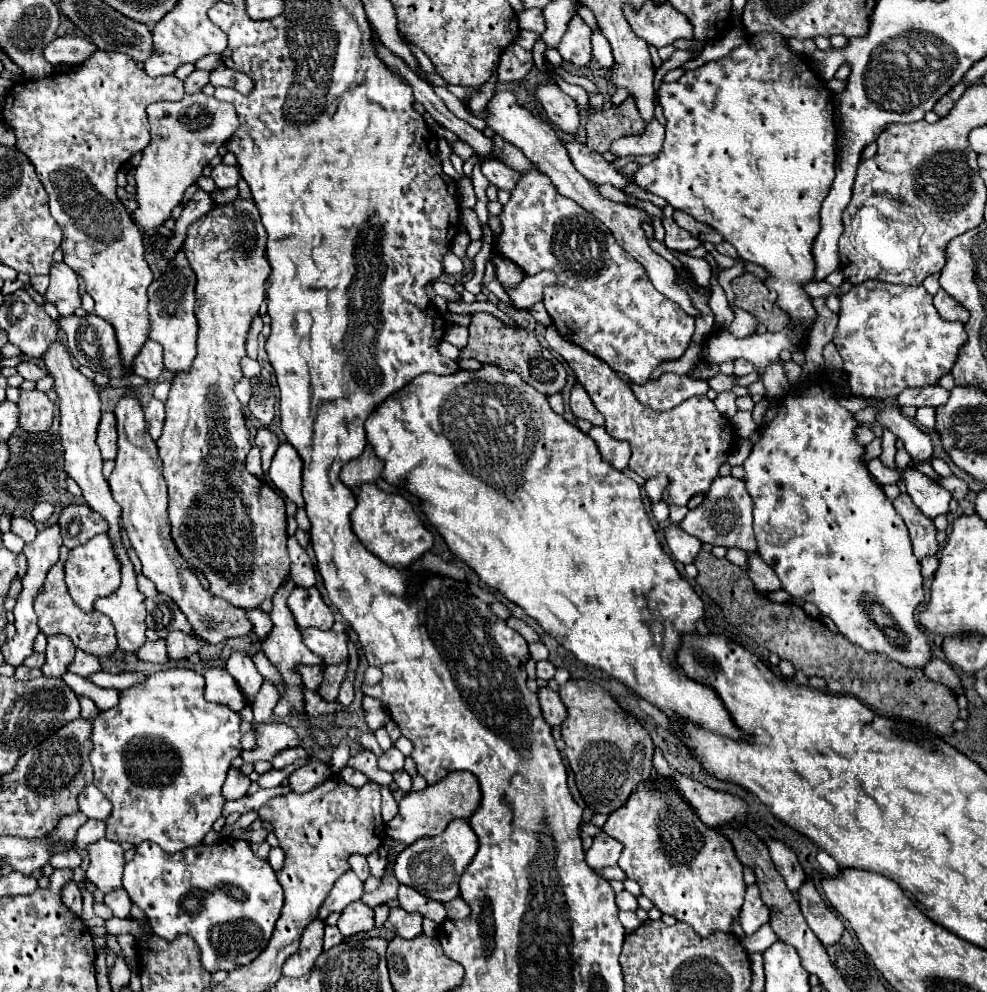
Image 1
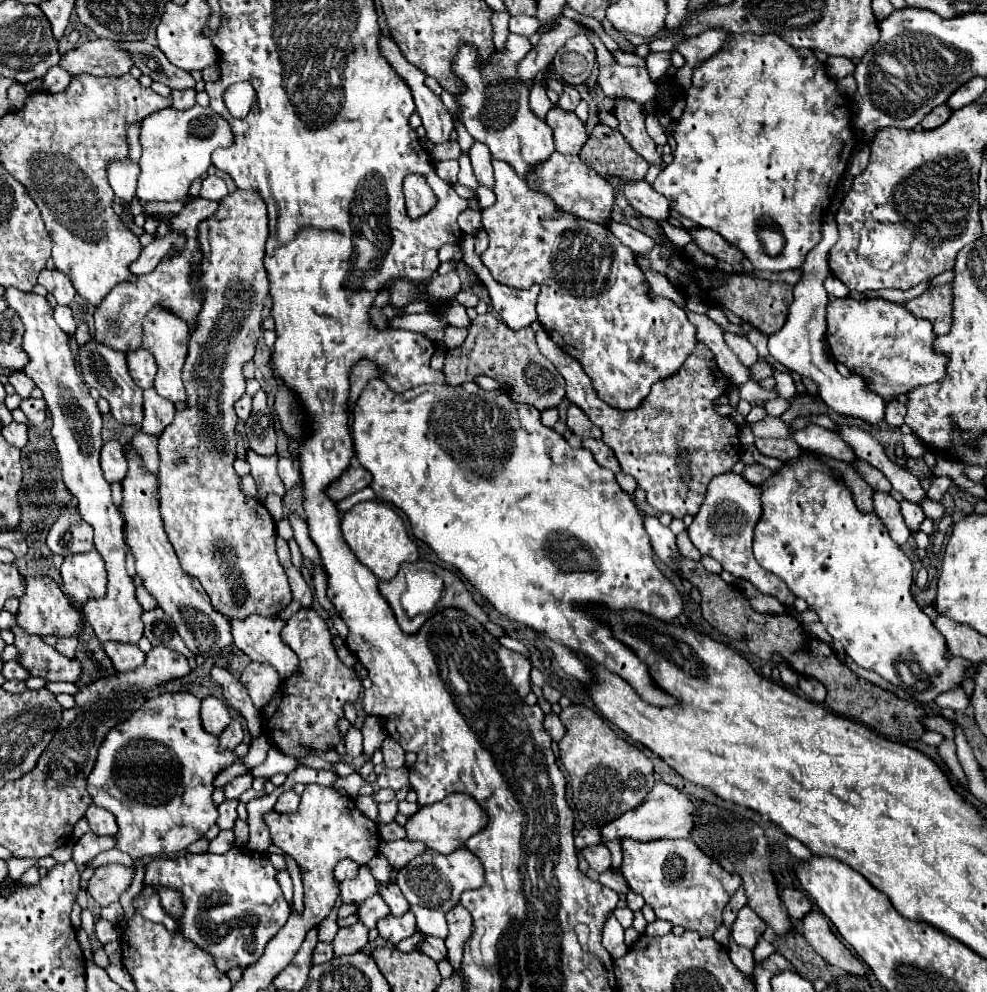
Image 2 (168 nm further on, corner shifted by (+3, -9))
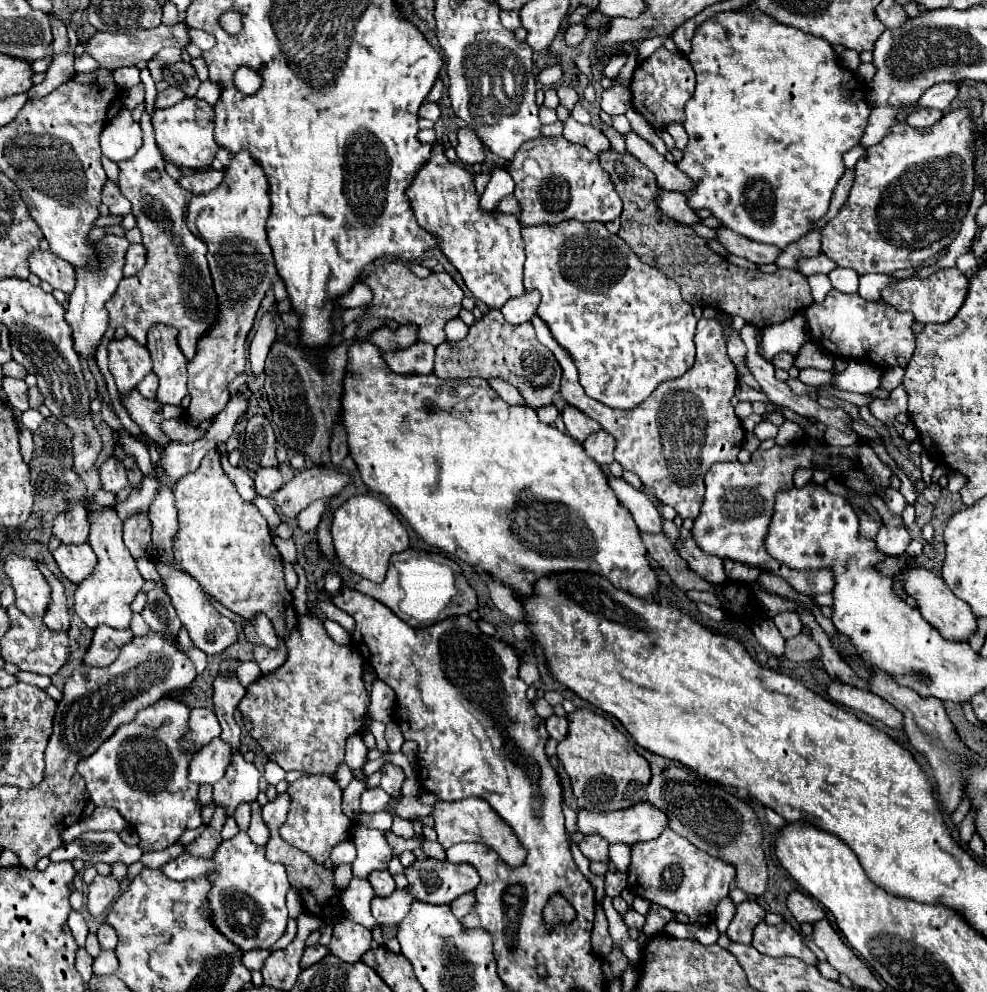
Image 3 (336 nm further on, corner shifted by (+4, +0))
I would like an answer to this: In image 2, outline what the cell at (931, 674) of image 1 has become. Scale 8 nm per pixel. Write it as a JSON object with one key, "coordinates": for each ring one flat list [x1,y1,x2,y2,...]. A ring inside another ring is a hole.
{"coordinates":[[957,685,957,687,941,693,941,695,935,699,935,703,937,703,941,709,943,709,943,707,949,707,949,709,955,709,955,711,965,711,967,705,969,705,969,697,967,697,965,691,961,689,961,685]]}

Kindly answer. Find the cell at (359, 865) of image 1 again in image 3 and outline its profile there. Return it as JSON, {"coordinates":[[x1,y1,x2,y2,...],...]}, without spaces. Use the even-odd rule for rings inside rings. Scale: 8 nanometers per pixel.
{"coordinates":[[348,840,344,844,336,844,336,848,332,848,332,852,330,852,330,860,334,862,334,866,352,864,354,858,356,858,356,846,352,844,352,840]]}

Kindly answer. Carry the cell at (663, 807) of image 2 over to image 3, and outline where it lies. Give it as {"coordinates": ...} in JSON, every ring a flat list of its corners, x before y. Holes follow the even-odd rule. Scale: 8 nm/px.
{"coordinates":[[640,802,632,808,626,810,616,810,616,812,588,812,588,810,580,810,578,818,576,818,576,832,580,834,598,834,604,840,608,840,610,844,616,842,624,842,624,844,636,844,636,842,646,842,646,840,654,840,662,834,662,830,668,826,668,818,664,816,664,812,660,812,656,806]]}

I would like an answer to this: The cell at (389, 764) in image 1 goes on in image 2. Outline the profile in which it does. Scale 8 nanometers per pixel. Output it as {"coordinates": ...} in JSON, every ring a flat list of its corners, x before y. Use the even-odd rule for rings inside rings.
{"coordinates":[[385,767,379,775,377,775,377,783,381,787,391,787,395,791,403,789,409,785,409,777,407,777,407,769,401,767,401,769,389,769]]}

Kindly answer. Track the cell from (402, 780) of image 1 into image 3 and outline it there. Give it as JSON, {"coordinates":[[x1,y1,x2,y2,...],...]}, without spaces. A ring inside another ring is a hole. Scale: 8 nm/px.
{"coordinates":[[376,786,376,788,366,788,360,800,362,800,362,812,378,812,384,808,390,796,380,786]]}

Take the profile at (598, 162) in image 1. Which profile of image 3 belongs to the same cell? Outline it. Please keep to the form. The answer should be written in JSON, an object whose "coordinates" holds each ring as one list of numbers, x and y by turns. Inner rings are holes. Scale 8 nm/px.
{"coordinates":[[660,190,658,204,660,204,660,210,666,216,674,218,678,224,686,224,686,226,700,224,700,218,688,206,688,200,682,194,678,194,678,192,664,192,664,190]]}

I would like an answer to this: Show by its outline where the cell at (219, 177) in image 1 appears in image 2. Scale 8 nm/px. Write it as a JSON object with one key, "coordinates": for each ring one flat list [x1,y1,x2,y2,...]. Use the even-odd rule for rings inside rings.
{"coordinates":[[209,175,207,179,203,179,203,187,199,197,203,199,211,199,211,201,221,201,227,195,227,185,223,179,219,179,217,175]]}

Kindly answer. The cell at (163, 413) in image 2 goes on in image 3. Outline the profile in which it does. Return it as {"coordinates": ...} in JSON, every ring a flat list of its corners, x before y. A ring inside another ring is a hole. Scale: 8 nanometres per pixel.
{"coordinates":[[150,372,140,384,138,384,138,392,144,396,144,398,154,398,156,396,156,390,158,390,158,376,154,372]]}

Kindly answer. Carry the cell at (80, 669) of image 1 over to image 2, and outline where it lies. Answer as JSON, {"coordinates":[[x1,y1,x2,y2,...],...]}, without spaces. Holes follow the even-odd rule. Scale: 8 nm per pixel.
{"coordinates":[[13,625,15,647,21,653,21,665,29,669,33,677,43,677,47,681,79,681,81,663,77,659,67,659,59,655,41,637,25,633,19,625]]}

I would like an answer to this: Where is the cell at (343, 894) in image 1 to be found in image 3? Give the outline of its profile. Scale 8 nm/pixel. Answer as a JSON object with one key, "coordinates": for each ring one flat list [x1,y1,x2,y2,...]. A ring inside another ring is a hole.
{"coordinates":[[356,826,352,836,358,856,352,862,354,876,368,878,372,870,388,870,388,862,392,860,392,846,386,842,382,830,370,830,366,826]]}

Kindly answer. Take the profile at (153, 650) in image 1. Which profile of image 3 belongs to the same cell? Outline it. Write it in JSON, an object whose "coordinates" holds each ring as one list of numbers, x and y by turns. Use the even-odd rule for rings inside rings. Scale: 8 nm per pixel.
{"coordinates":[[98,626,92,636,92,644,84,654,86,666,108,666,118,658,118,652,124,644,132,640,130,630,116,630,110,626]]}

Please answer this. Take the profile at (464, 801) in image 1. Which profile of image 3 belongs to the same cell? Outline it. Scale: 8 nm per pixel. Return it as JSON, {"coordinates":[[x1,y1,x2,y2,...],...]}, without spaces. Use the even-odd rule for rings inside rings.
{"coordinates":[[464,798,458,802,436,802,432,816,436,820,438,842,442,844,444,850,448,850,452,844,458,844,458,842,480,842,494,848,494,852,508,866,516,868,526,860,526,848,520,844,518,836,512,830,508,830,506,828,508,824,496,812,492,812,492,808,480,798]]}

